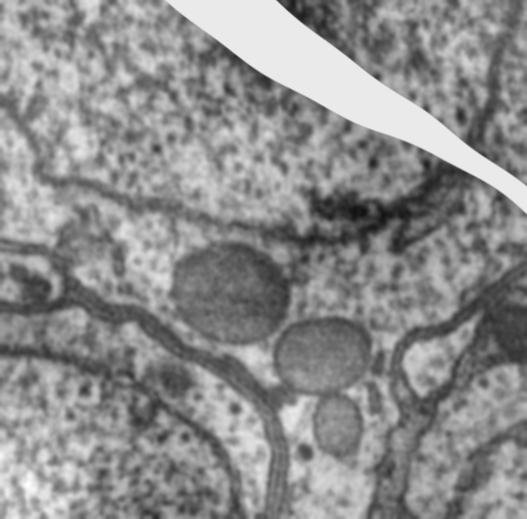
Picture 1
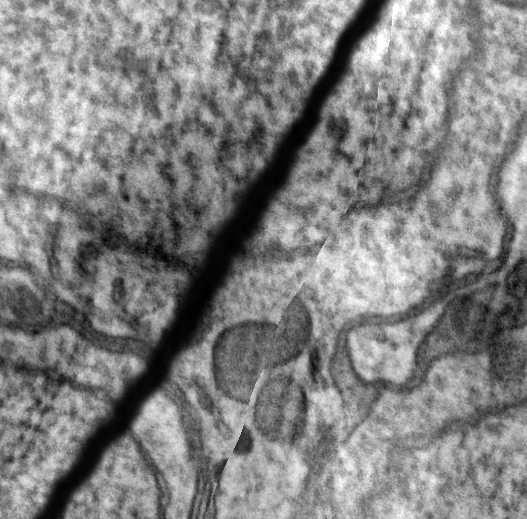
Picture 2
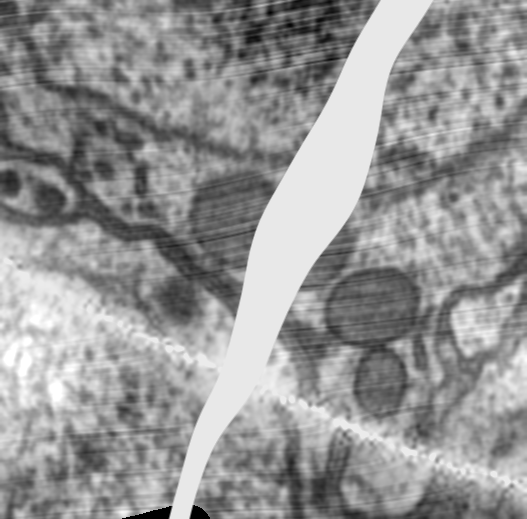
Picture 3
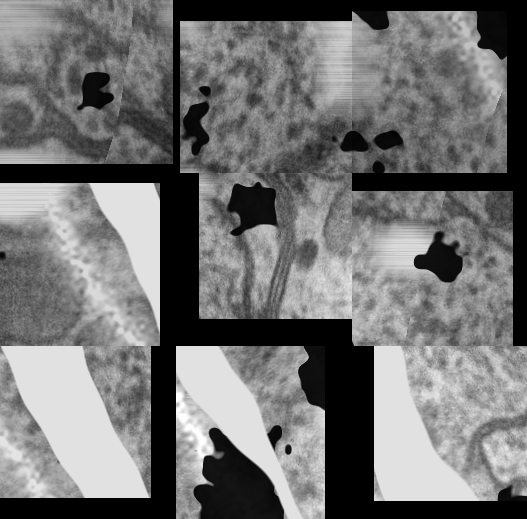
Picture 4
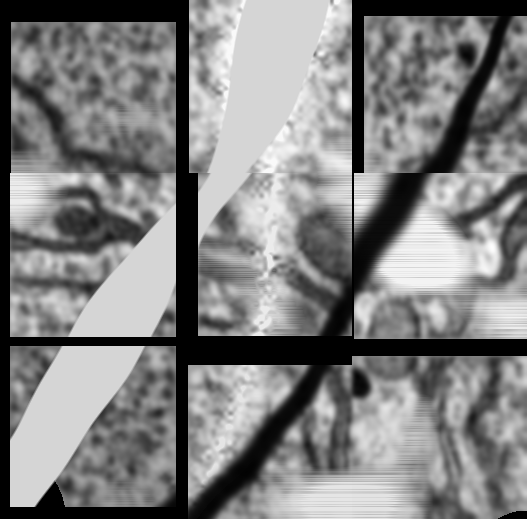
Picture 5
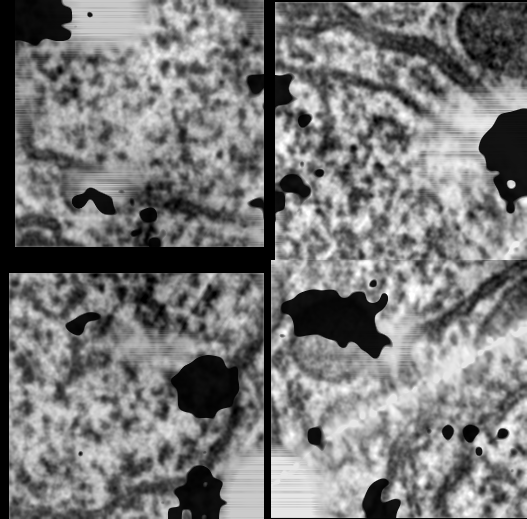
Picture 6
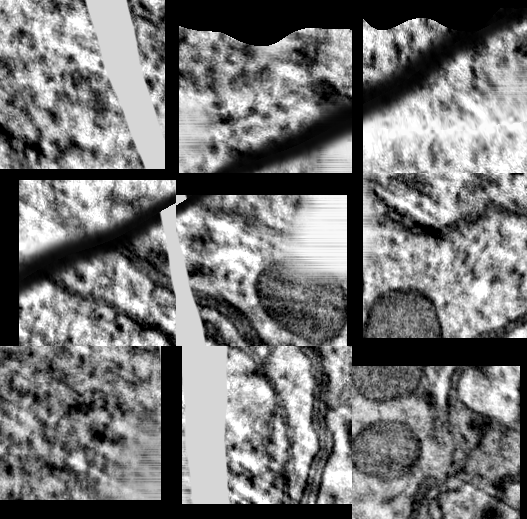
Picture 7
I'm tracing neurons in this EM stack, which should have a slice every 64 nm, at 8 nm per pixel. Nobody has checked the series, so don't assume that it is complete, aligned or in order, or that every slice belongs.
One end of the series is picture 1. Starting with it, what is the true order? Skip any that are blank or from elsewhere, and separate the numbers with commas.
1, 3, 4, 2, 5, 6, 7

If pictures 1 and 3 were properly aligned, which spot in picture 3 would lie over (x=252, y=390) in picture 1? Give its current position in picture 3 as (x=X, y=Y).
(x=295, y=337)

